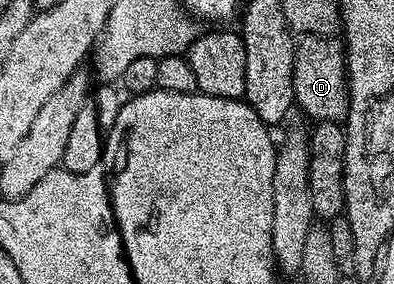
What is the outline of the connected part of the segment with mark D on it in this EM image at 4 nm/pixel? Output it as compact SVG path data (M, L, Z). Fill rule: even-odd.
M305 36L296 40L294 54L294 94L295 103L312 122L348 119L348 62L344 45L332 36Z

